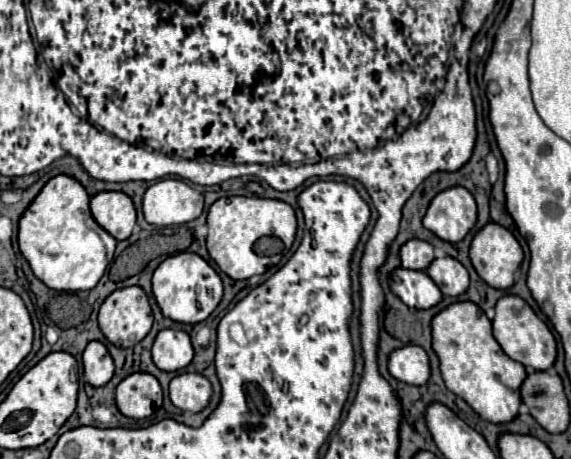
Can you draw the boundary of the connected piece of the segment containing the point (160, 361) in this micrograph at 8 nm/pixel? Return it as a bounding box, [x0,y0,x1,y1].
[153,330,193,372]

